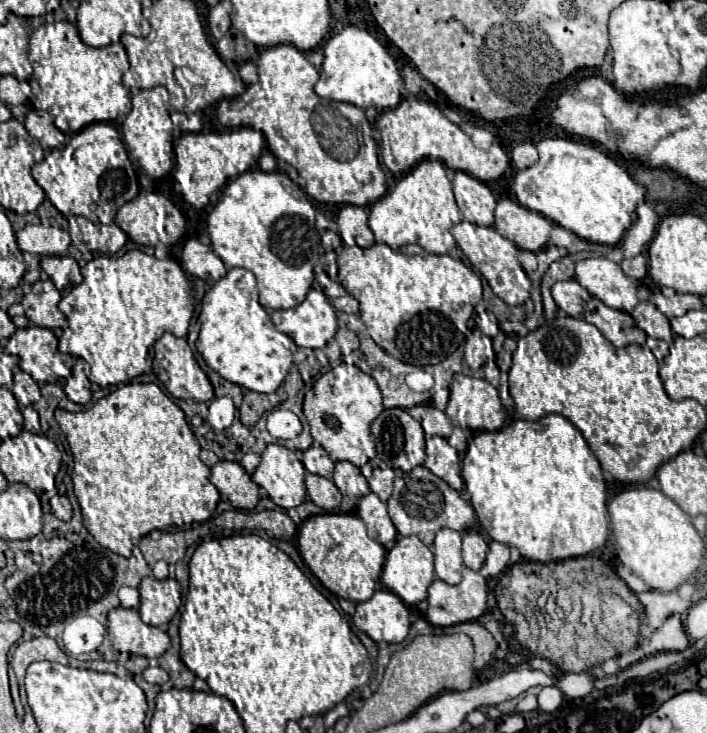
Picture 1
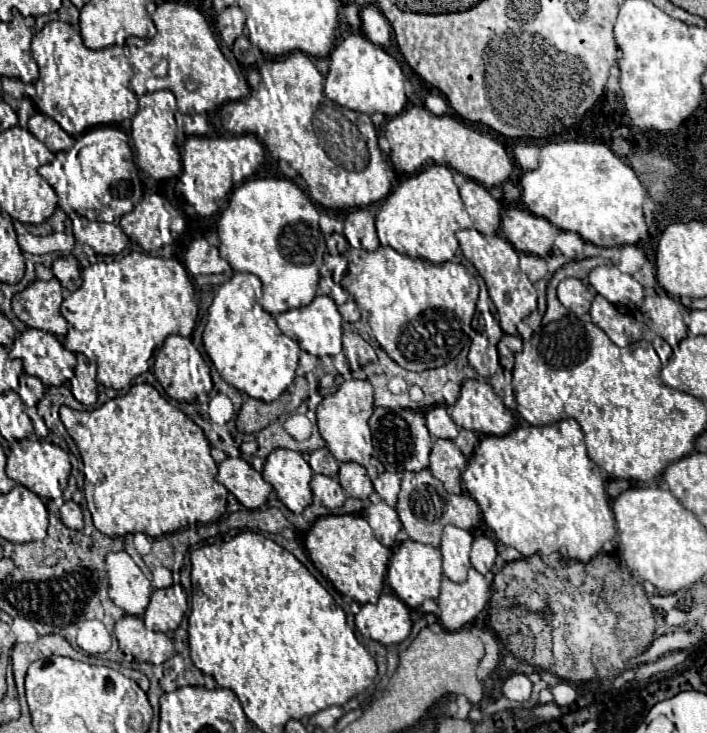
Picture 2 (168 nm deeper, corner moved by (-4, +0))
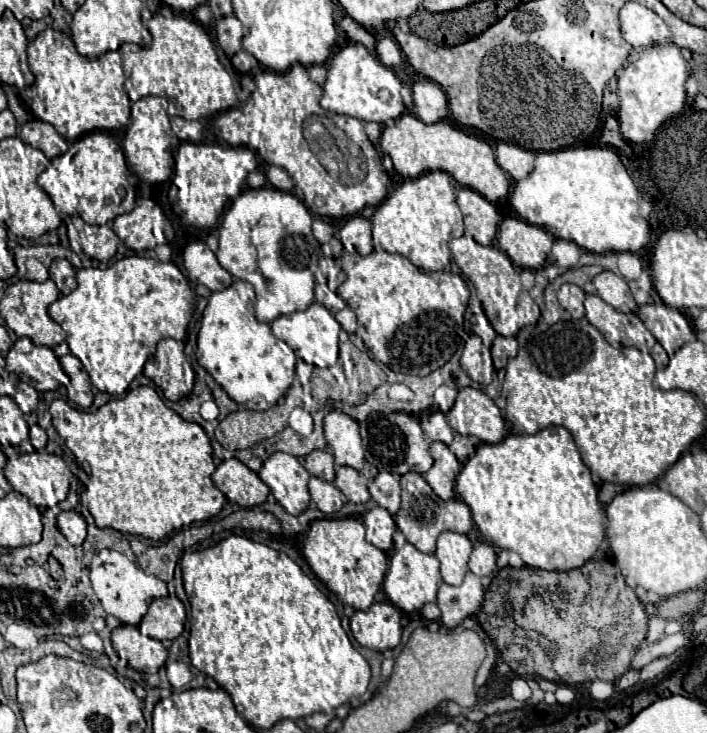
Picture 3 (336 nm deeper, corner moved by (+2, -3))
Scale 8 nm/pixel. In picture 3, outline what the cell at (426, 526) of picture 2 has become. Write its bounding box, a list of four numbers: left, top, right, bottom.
[394,472,472,554]

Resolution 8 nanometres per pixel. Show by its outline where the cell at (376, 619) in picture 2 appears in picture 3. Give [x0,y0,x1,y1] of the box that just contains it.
[350,602,400,652]

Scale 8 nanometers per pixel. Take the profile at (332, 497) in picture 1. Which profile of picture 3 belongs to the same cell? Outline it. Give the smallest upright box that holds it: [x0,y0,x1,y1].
[308,476,344,516]

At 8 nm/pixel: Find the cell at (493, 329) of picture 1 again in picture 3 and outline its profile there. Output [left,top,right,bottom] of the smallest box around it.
[470,309,497,348]

